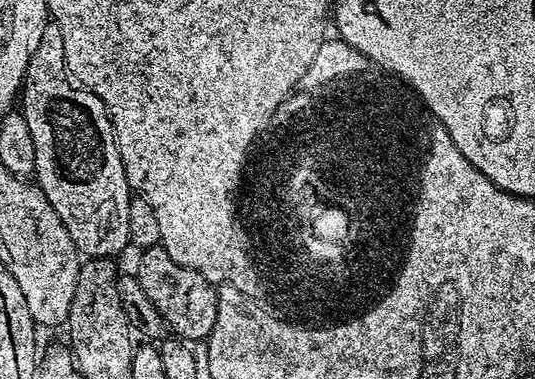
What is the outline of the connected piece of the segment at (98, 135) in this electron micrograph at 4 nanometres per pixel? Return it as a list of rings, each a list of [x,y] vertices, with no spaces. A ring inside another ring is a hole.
[[[54,23],[45,27],[42,43],[38,43],[38,51],[34,51],[30,59],[22,86],[22,101],[23,97],[22,112],[36,148],[35,184],[46,195],[50,207],[54,207],[58,219],[62,219],[70,239],[76,245],[77,254],[88,259],[115,258],[115,253],[122,252],[130,245],[130,203],[134,191],[128,186],[110,115],[98,95],[72,80],[66,67],[62,35]]]

